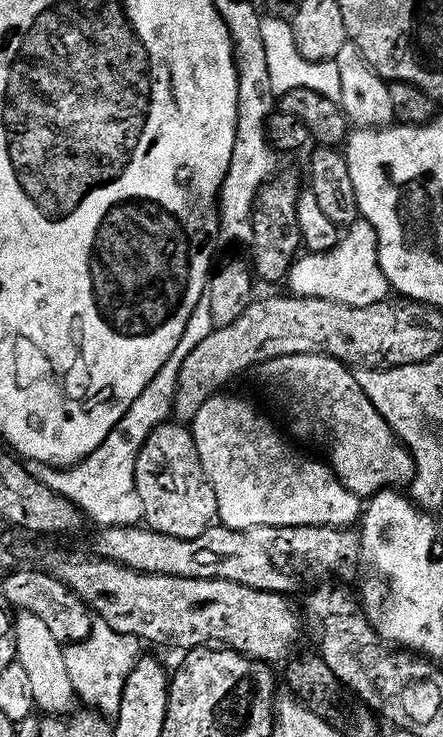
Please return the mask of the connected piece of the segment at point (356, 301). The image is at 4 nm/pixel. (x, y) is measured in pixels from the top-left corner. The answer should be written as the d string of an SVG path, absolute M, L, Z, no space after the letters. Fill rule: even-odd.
M356 221L341 235L340 243L328 253L304 254L293 263L287 277L291 295L322 298L355 308L374 306L389 299L390 285L378 258L378 238L370 221Z

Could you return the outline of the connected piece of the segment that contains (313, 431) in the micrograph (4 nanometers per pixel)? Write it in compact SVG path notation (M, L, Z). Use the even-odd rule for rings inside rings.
M302 354L274 358L263 365L263 372L269 386L284 395L280 408L292 419L293 430L328 455L328 467L346 490L361 498L371 498L379 492L411 485L415 478L414 458L370 402L349 365L333 356Z

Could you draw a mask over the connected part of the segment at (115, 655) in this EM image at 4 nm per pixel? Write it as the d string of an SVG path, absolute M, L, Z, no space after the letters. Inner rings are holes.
M99 618L92 621L92 632L81 644L70 644L64 649L67 673L73 683L77 697L89 709L95 710L102 716L115 718L120 714L122 694L126 690L126 682L135 670L136 664L142 659L141 641L135 636L118 634L106 626Z

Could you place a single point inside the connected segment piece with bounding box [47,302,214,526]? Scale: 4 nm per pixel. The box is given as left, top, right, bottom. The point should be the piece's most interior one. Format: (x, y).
(103, 485)

